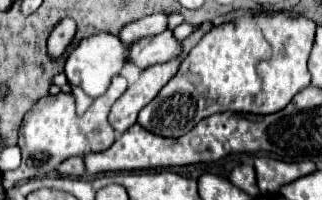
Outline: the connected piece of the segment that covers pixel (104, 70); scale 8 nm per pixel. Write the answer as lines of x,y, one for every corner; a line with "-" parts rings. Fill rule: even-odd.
103,31
103,33
97,33
97,35
91,35
91,37
83,39
73,49
73,53
67,57
67,63
65,63
65,75
67,75
71,85
81,87
87,95
91,95
95,99
95,97
105,93
105,89
111,85
111,79
115,75
119,75
127,63
129,61
127,61
125,43
119,41
117,35

